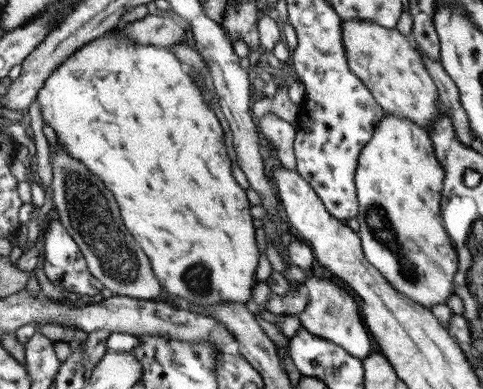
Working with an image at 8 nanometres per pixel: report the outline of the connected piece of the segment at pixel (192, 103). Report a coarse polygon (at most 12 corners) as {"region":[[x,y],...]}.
{"region":[[111,30],[37,100],[165,292],[251,305],[225,131],[173,50]]}

